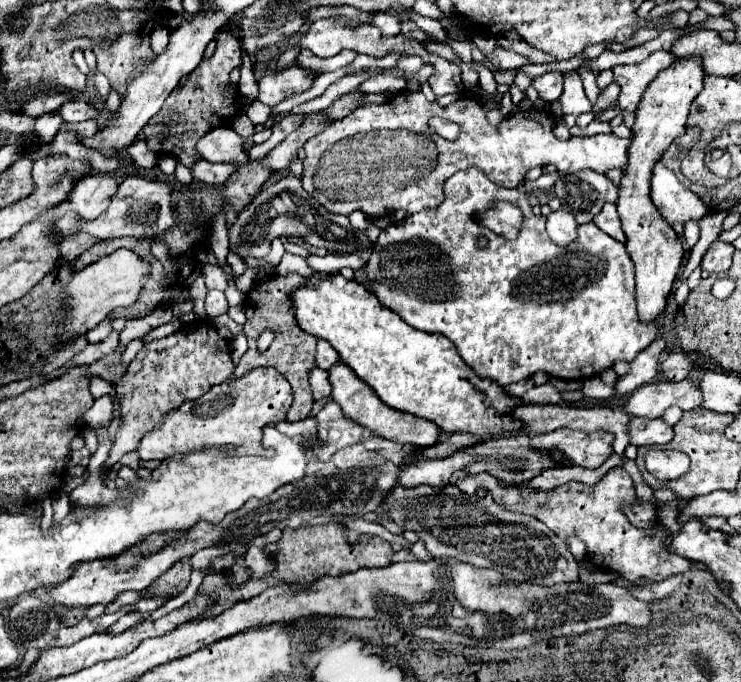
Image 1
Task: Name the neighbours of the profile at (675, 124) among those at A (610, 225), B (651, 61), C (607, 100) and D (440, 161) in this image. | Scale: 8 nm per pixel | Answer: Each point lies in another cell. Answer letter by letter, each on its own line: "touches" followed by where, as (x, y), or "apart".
A: touches (620, 222)
B: touches (651, 83)
C: apart
D: touches (627, 155)

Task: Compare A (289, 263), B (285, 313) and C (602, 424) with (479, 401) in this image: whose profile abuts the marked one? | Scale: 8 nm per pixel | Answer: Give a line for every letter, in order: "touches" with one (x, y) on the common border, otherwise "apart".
A: touches (318, 276)
B: touches (295, 314)
C: touches (516, 418)

